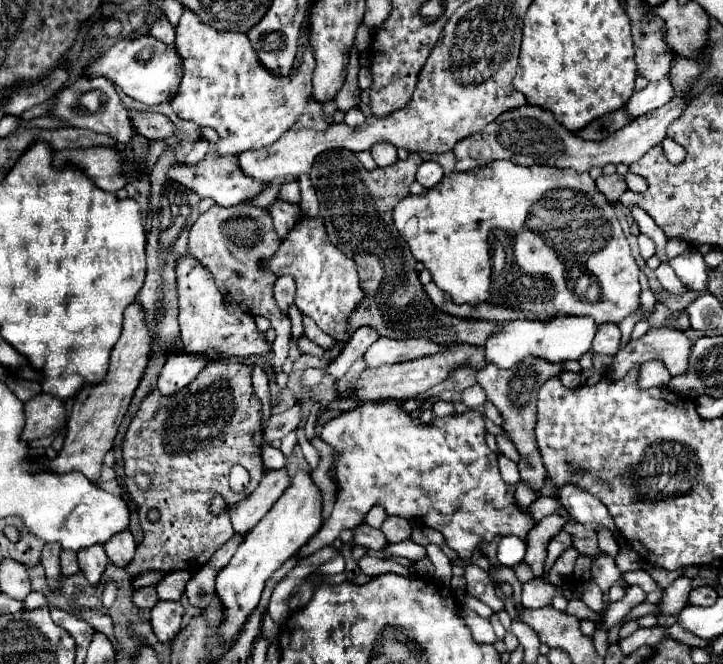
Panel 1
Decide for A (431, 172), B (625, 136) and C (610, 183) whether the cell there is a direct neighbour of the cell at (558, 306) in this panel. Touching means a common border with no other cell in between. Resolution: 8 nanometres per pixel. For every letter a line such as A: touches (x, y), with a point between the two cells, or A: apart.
A: touches (437, 183)
B: touches (523, 165)
C: touches (603, 193)

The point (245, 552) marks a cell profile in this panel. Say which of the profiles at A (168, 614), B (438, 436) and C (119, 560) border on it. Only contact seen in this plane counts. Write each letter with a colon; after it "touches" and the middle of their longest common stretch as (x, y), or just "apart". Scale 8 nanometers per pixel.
A: apart
B: touches (310, 538)
C: apart

